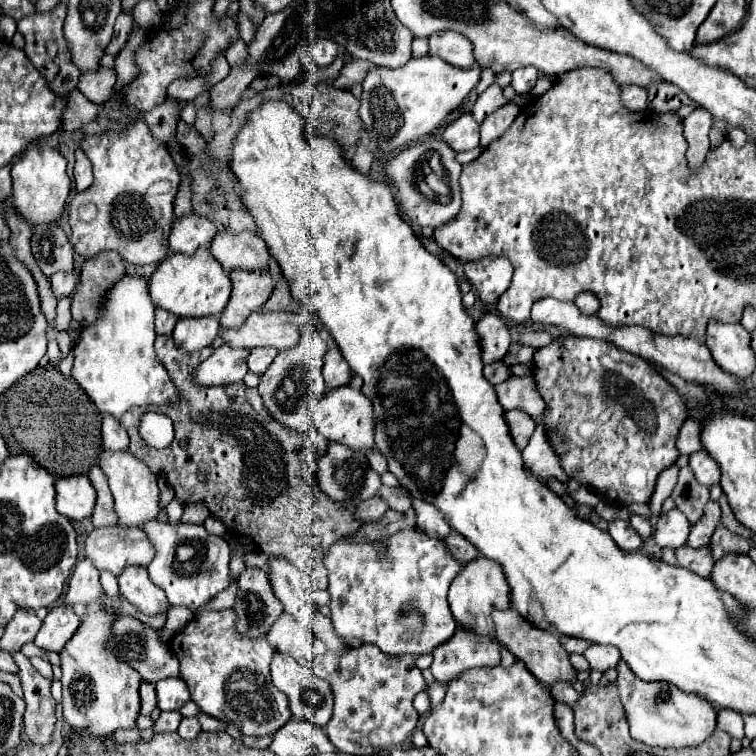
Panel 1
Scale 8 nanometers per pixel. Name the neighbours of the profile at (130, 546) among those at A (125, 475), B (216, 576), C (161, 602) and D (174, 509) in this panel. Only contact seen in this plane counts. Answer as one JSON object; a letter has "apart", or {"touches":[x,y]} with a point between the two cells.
{"A":{"touches":[128,527]},"B":{"touches":[151,546]},"C":{"touches":[132,565]},"D":"apart"}

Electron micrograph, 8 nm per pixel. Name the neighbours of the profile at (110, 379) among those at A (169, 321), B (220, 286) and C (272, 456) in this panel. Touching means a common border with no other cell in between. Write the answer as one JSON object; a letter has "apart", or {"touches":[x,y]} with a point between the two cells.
{"A":{"touches":[154,322]},"B":{"touches":[149,294]},"C":{"touches":[165,368]}}

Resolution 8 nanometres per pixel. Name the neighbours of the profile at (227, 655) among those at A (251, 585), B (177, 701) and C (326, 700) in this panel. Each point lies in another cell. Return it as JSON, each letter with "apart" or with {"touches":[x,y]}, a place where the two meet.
{"A":{"touches":[239,633]},"B":{"touches":[187,687]},"C":{"touches":[277,687]}}

